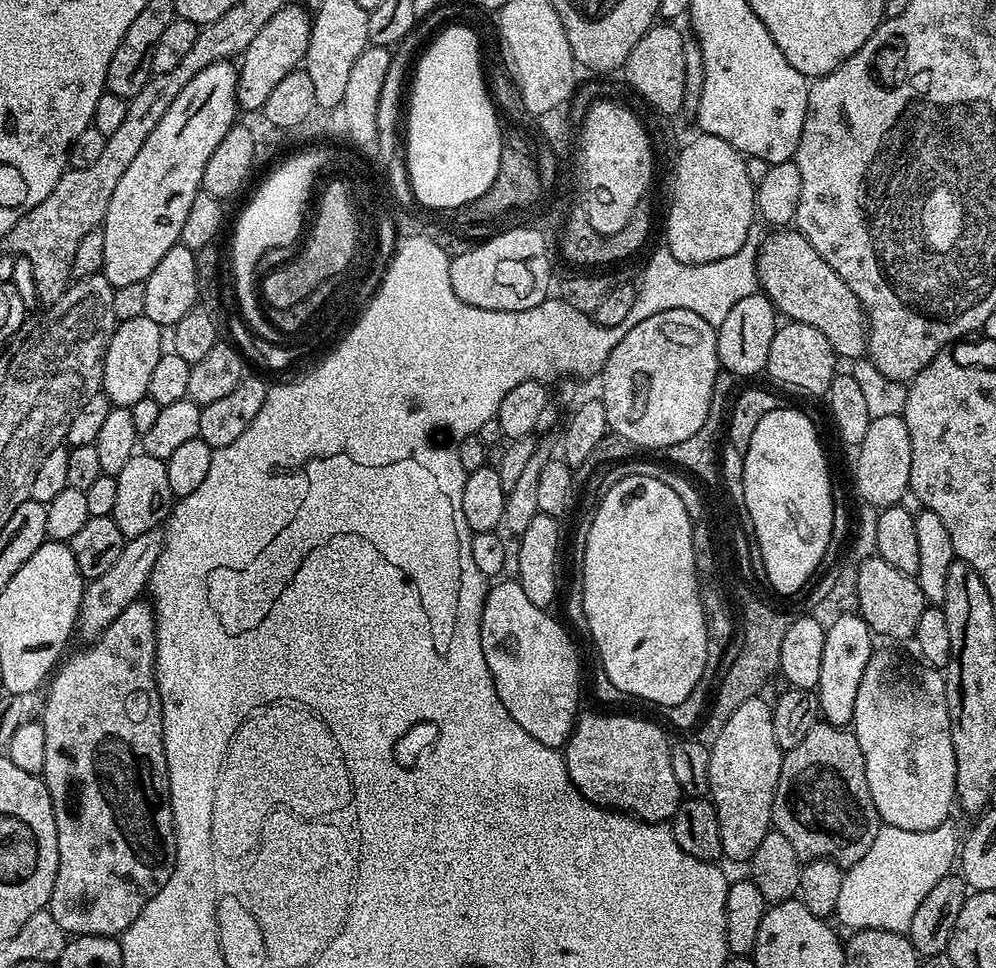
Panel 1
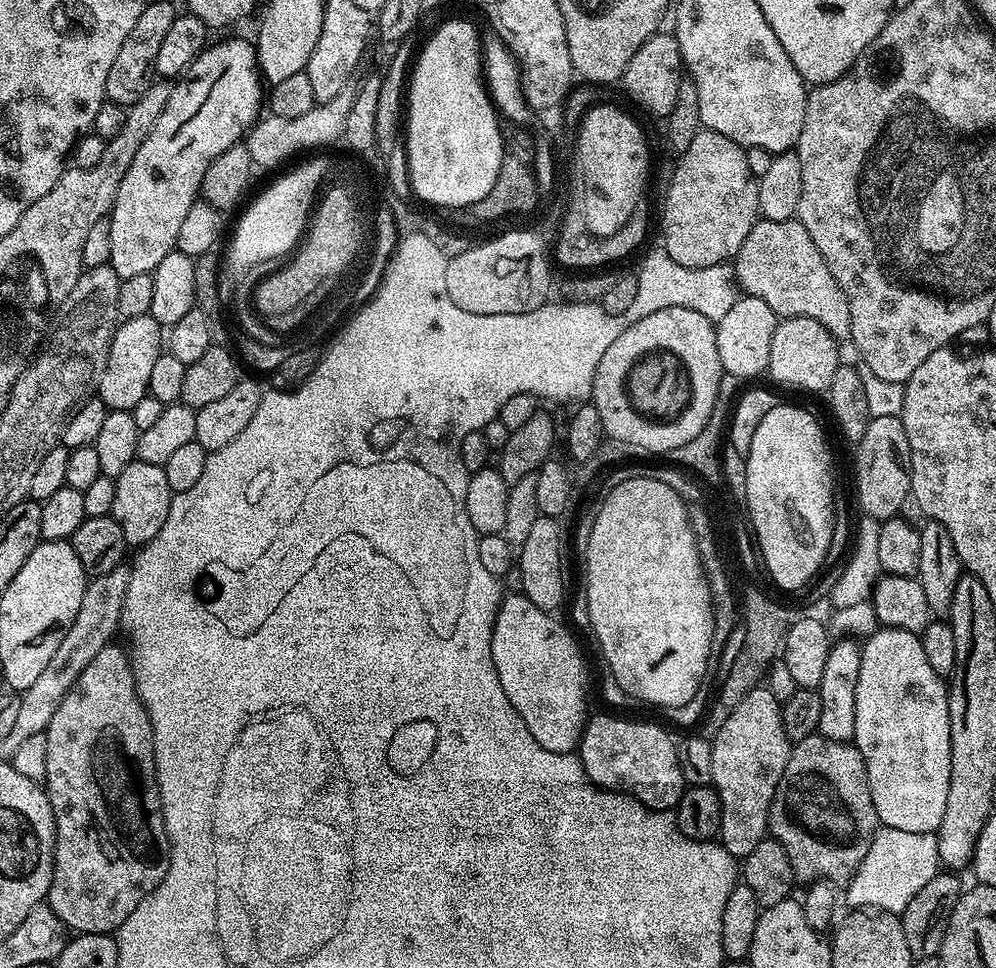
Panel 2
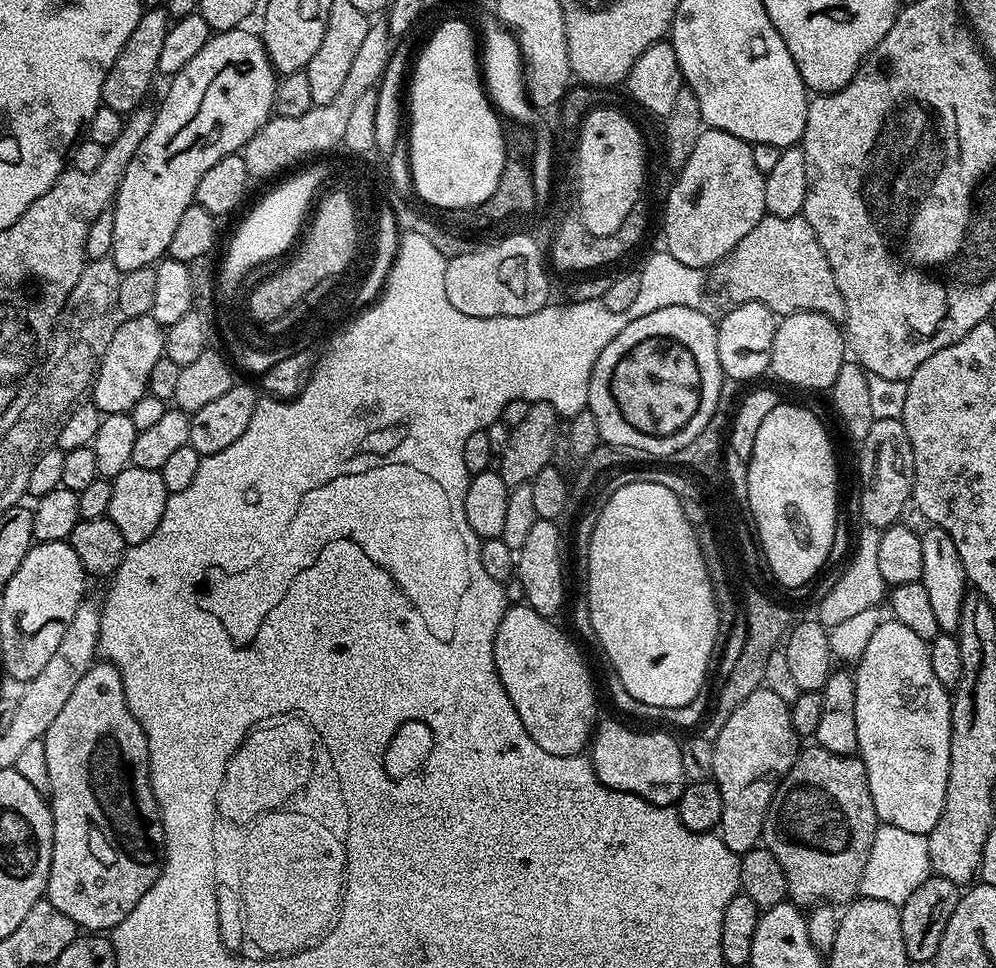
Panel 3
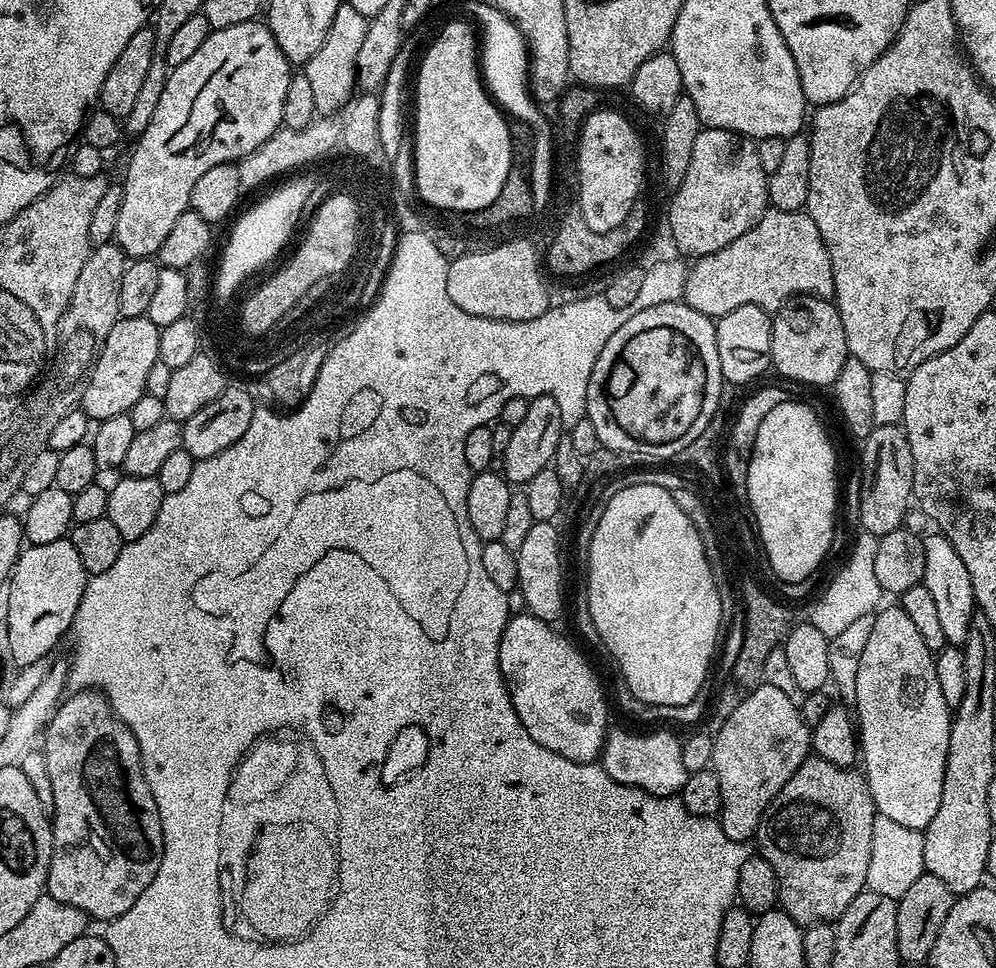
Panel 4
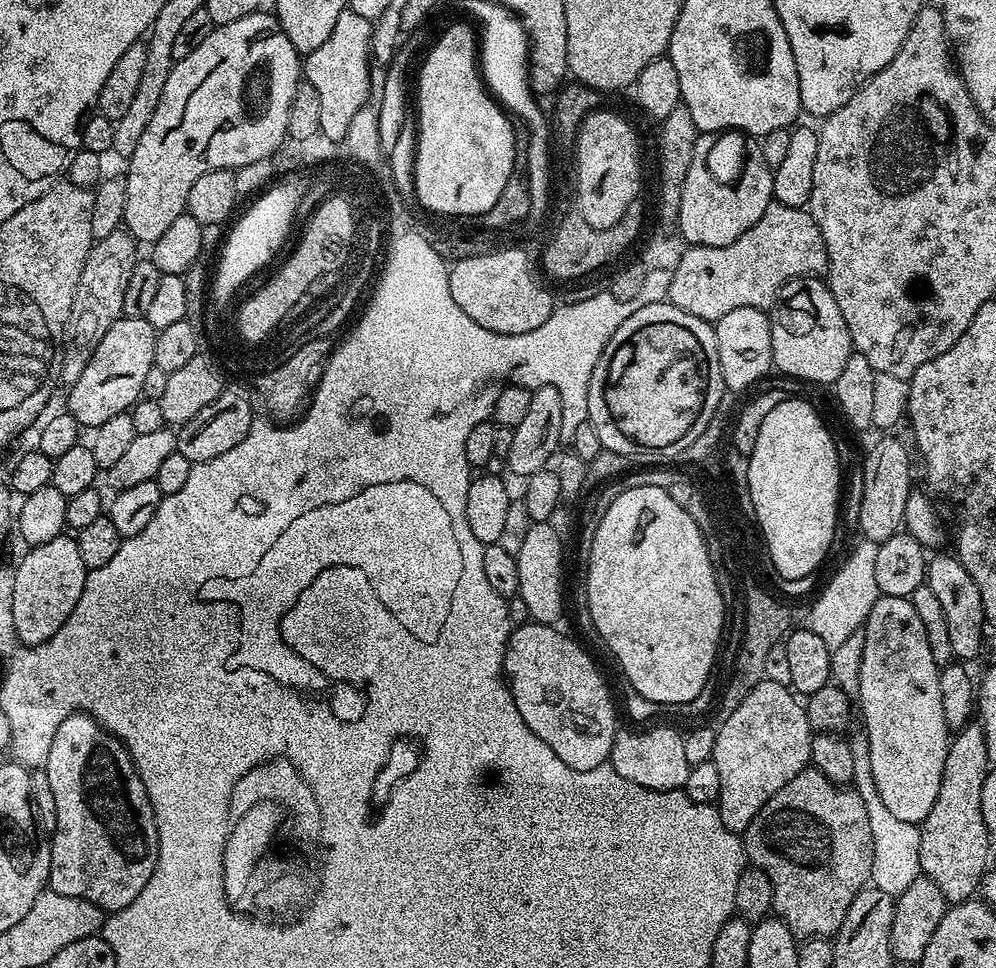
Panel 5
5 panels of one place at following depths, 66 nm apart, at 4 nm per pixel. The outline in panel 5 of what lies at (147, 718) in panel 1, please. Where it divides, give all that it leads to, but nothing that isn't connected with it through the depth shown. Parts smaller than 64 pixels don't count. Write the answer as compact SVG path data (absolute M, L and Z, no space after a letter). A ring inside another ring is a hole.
M73 712L56 728L48 760L42 771L50 778L54 793L56 828L50 833L50 874L47 887L58 894L94 902L94 906L111 914L130 906L142 886L150 882L158 854L158 830L146 786L137 774L124 743L107 732L92 716Z

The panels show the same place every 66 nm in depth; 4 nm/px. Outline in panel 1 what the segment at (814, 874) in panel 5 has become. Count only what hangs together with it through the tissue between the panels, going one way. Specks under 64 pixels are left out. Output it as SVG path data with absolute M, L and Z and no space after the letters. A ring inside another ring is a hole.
M817 722L810 734L806 734L806 738L794 746L794 750L784 753L778 786L774 790L772 828L783 834L794 846L794 850L798 850L801 861L827 858L835 860L841 868L847 870L862 858L862 854L866 854L866 850L870 850L881 827L882 821L874 806L874 798L870 798L866 782L862 746L858 746L855 732L848 728L836 728L827 722Z

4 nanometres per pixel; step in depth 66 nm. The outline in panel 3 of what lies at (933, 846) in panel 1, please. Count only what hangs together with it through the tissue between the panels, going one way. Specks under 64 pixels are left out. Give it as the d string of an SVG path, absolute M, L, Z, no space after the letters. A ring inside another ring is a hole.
M880 824L874 834L874 846L870 846L870 858L866 858L866 870L862 870L859 895L865 900L881 900L901 905L926 882L932 872L928 838L922 834L910 834L910 830L898 830L898 826Z

